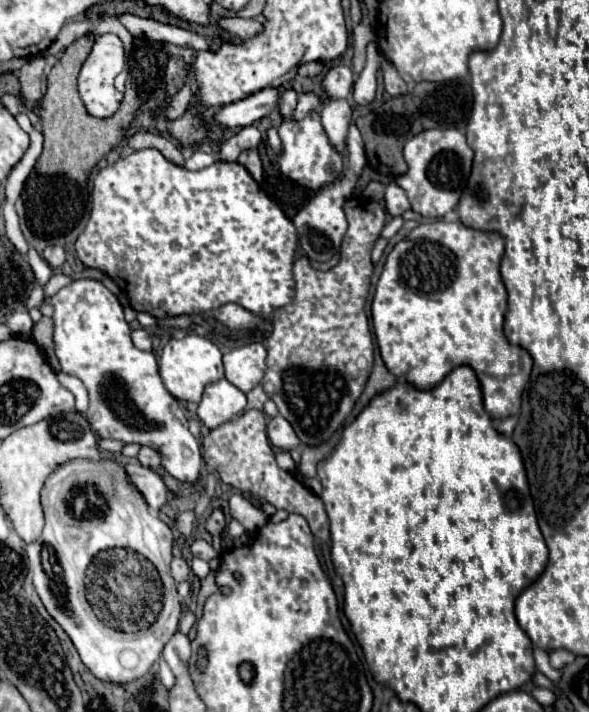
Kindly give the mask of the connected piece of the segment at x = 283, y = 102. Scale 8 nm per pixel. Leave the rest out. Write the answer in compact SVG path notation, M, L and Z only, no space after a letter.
M284 87L282 93L280 93L280 113L284 119L290 119L294 107L296 107L296 101L298 101L298 93L292 89L292 87Z

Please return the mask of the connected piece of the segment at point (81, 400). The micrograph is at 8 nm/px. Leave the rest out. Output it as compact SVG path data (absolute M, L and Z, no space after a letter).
M58 373L58 381L76 397L76 411L80 411L84 415L84 411L88 409L88 391L82 385L82 381L72 375L66 375L66 373Z

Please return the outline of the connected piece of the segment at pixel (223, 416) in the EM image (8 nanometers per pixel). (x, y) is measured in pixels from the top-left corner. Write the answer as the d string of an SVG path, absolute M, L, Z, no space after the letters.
M220 379L214 381L212 385L206 385L204 397L198 405L198 417L206 427L214 429L230 421L240 411L244 411L244 407L246 407L246 393L234 387L228 379Z

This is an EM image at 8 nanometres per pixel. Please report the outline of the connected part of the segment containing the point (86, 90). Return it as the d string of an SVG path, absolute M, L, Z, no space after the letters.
M102 35L96 39L92 53L88 55L88 59L82 65L80 77L78 77L78 89L80 89L80 97L88 109L90 115L96 117L110 117L120 101L122 101L122 93L114 89L114 77L122 71L124 67L124 49L120 41L102 41Z

